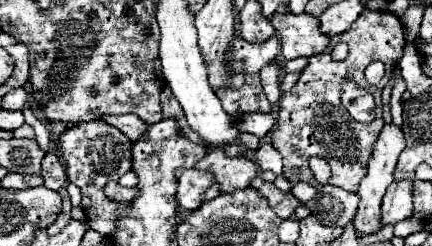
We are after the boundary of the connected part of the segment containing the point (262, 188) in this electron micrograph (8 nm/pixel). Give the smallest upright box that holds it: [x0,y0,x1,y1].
[251,176,301,220]

